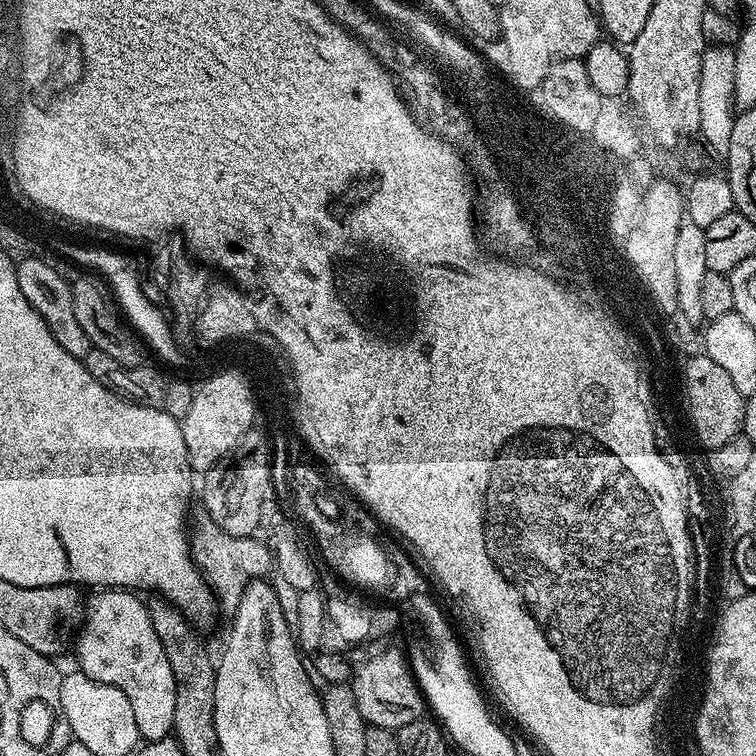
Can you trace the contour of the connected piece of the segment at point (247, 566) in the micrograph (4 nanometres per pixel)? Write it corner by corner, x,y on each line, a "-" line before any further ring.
204,518
190,536
192,558
197,568
204,573
221,609
231,614
250,581
267,577
274,568
274,557
269,545
259,544
259,539
251,536
235,536
222,530
213,520

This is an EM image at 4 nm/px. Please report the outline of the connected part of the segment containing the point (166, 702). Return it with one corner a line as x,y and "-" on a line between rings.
100,590
89,595
84,610
84,623
74,640
74,652
82,671
99,683
122,690
130,700
134,719
145,741
166,738
174,722
174,670
166,659
166,650
154,634
148,605
132,590

